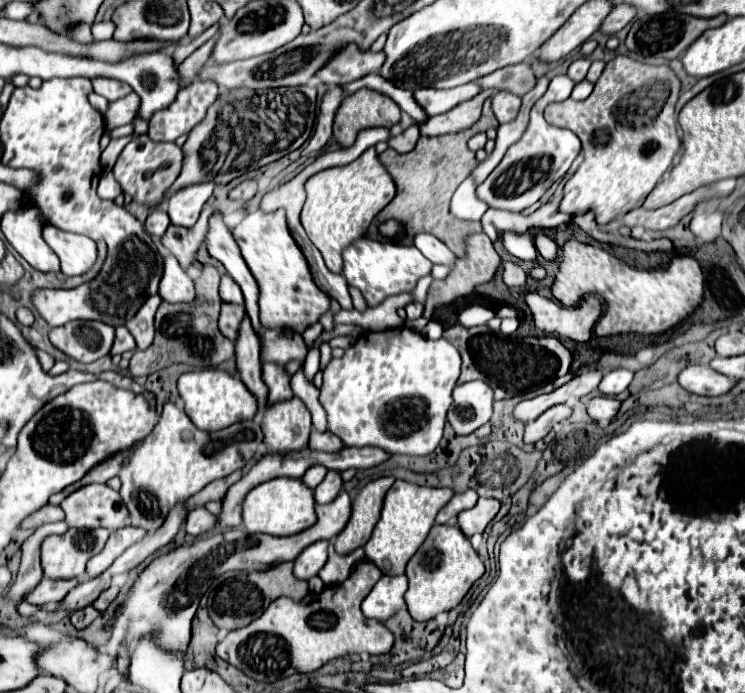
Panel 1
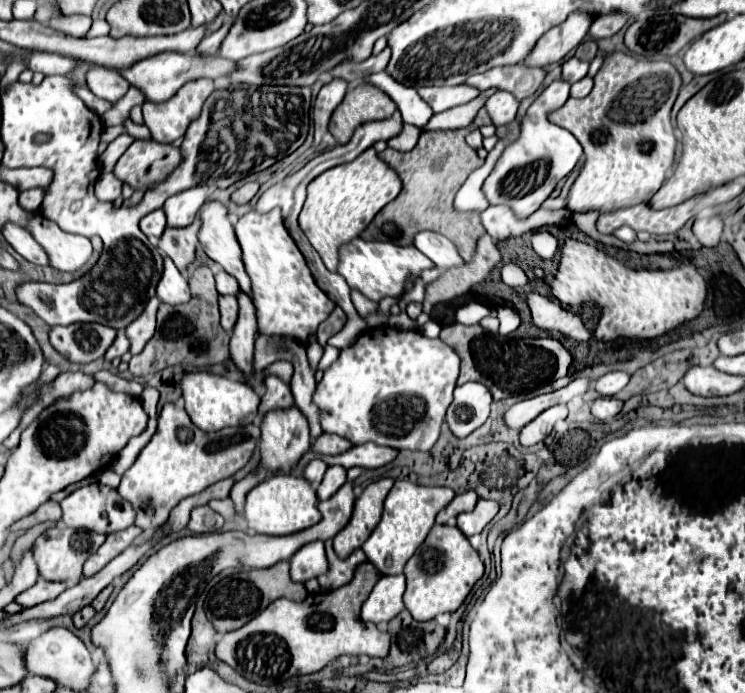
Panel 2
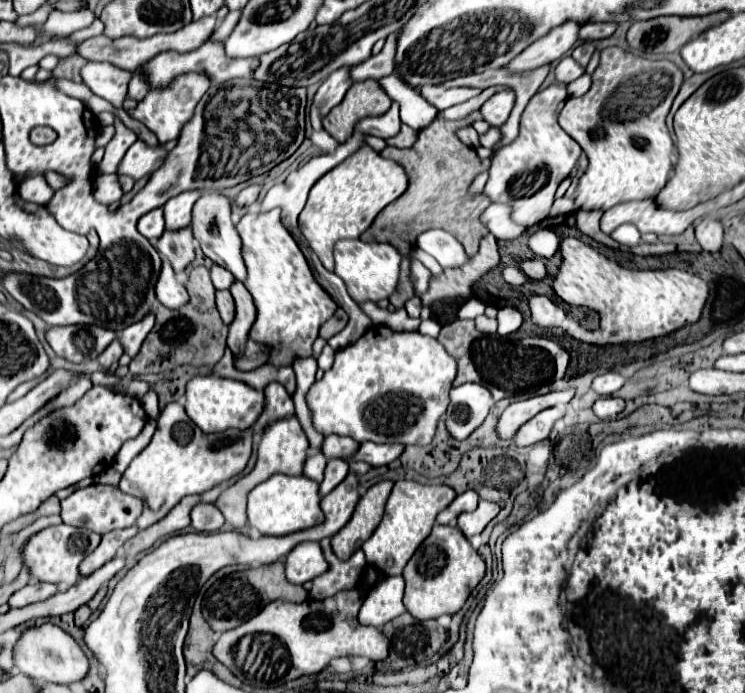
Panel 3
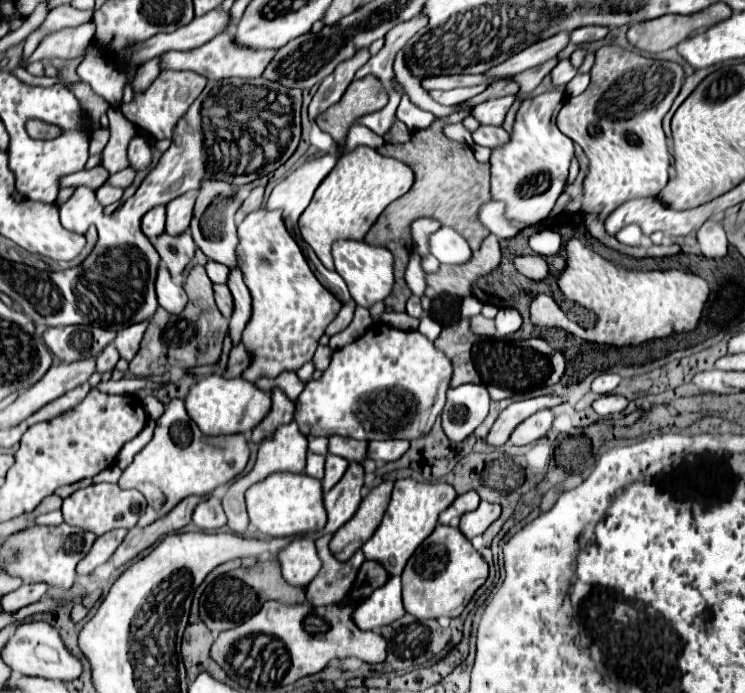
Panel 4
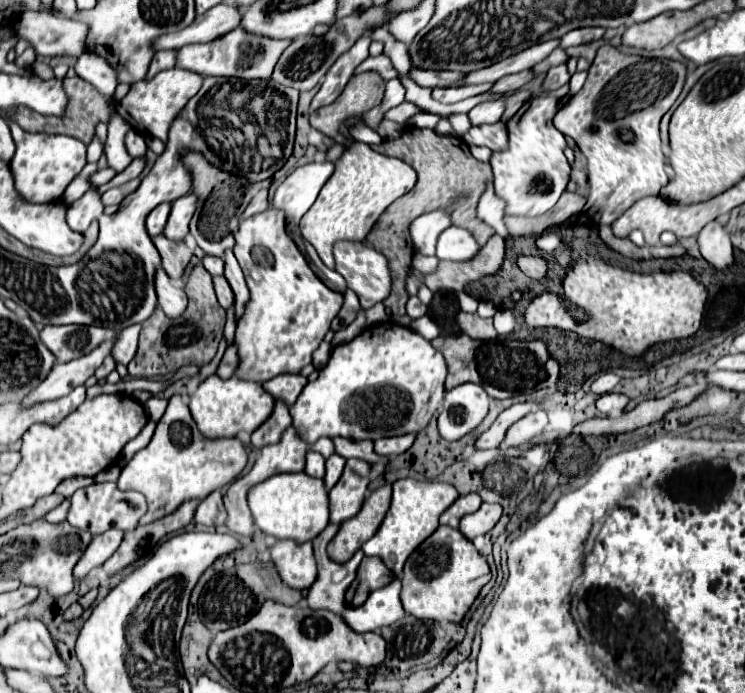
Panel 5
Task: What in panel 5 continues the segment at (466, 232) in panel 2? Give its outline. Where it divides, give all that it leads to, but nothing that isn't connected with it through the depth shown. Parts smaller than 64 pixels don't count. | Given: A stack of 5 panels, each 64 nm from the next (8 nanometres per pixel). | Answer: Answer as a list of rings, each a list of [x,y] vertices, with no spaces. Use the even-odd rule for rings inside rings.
[[[406,126],[398,140],[384,140],[380,146],[374,146],[374,150],[408,162],[418,174],[416,186],[404,198],[398,198],[396,202],[392,202],[392,206],[388,206],[388,210],[384,210],[384,214],[378,218],[378,222],[374,224],[374,228],[370,230],[370,234],[364,240],[366,246],[370,246],[374,250],[382,250],[382,254],[390,262],[392,292],[384,300],[384,306],[390,308],[392,316],[396,318],[396,316],[406,314],[404,306],[408,302],[408,292],[406,292],[404,282],[406,282],[406,274],[412,264],[412,242],[410,242],[410,234],[408,234],[410,222],[426,212],[450,210],[452,224],[472,232],[476,242],[480,242],[484,246],[486,240],[494,234],[494,230],[490,226],[484,226],[484,222],[476,218],[476,204],[482,198],[482,192],[488,188],[488,182],[492,180],[492,170],[490,170],[490,164],[478,162],[470,154],[470,150],[464,142],[442,136],[436,130],[420,130],[414,126]]]

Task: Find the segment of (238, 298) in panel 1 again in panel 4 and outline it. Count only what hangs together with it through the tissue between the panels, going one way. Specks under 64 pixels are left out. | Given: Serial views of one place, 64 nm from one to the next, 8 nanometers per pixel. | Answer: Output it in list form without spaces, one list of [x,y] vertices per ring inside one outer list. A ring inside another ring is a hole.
[[[208,262],[206,264],[206,272],[208,272],[208,278],[214,282],[214,284],[226,284],[228,282],[228,274],[230,270],[218,262]]]

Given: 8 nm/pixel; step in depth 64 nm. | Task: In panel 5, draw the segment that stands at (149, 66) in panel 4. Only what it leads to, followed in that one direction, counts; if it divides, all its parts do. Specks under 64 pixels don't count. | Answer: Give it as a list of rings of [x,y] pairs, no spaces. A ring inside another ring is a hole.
[[[160,50],[160,52],[156,52],[144,80],[152,80],[152,76],[156,76],[160,70],[174,68],[174,62],[176,62],[176,50]]]

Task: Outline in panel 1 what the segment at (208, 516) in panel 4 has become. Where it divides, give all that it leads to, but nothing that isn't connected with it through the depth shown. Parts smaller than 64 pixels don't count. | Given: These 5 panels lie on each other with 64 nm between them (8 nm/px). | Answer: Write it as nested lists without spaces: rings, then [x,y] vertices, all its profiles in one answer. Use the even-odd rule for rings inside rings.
[[[194,508],[188,514],[188,520],[186,520],[186,526],[184,528],[192,536],[202,536],[202,534],[212,532],[214,526],[216,526],[216,516],[214,514],[210,514],[204,508]]]

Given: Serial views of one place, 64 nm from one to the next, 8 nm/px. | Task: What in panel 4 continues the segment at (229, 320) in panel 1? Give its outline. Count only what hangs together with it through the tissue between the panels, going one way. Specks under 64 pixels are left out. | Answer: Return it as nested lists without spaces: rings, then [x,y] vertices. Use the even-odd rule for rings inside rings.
[[[214,286],[214,296],[216,296],[216,306],[222,312],[222,316],[230,318],[234,310],[234,302],[232,302],[232,294],[228,286]]]

